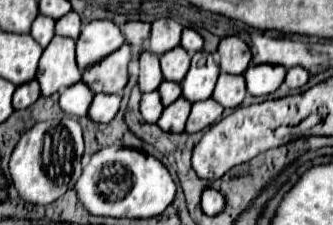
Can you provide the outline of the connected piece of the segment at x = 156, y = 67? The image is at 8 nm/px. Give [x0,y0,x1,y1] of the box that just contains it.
[138,51,162,93]

